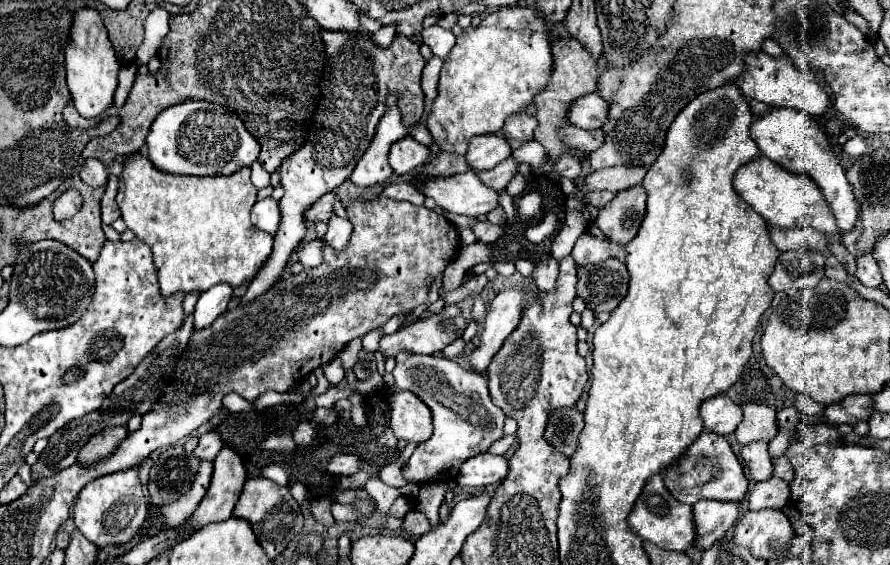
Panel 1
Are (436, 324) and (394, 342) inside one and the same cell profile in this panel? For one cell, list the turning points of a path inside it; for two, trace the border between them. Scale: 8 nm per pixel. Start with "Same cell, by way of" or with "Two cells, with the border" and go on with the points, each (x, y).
Same cell, by way of (399, 338)

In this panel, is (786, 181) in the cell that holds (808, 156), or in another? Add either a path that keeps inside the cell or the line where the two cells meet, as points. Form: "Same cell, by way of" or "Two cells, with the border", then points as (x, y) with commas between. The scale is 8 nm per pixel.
Two cells, with the border (761, 156), (769, 158), (788, 172), (805, 174), (812, 178), (822, 191), (832, 212)

